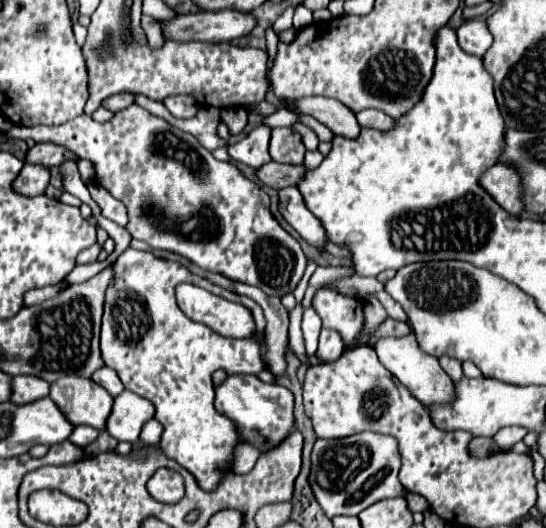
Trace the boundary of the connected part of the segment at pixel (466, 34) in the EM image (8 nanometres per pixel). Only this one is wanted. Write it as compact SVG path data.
M482 19L464 21L456 29L456 35L458 35L460 47L476 57L482 57L488 51L488 47L492 45L492 35L488 31L486 21L482 21Z

